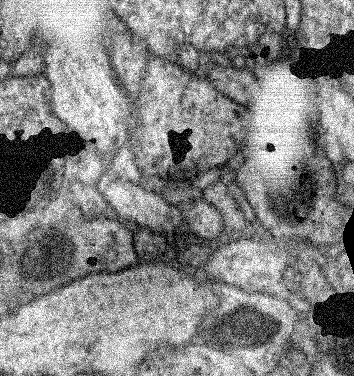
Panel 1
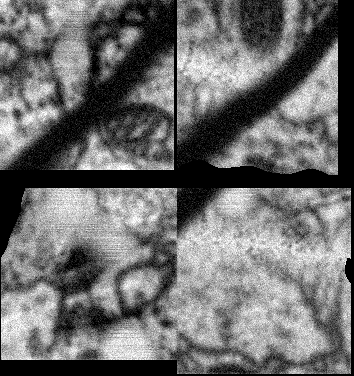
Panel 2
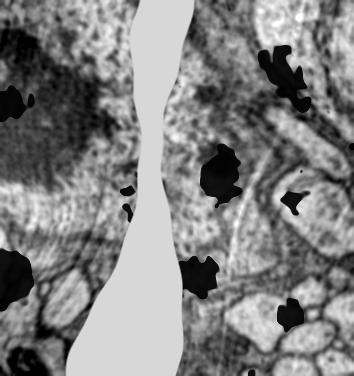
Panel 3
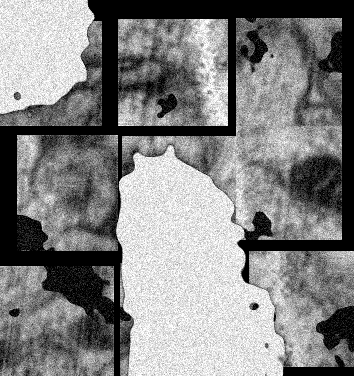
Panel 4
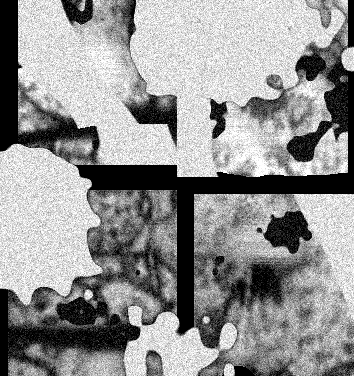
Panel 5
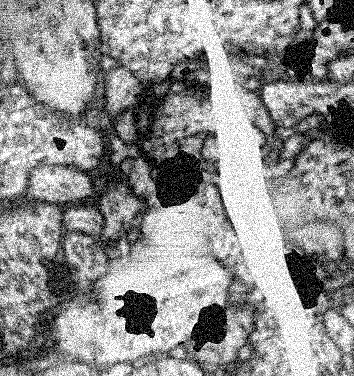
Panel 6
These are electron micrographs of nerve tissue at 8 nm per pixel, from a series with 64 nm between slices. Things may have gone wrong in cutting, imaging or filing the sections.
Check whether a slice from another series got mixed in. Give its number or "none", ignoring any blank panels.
3

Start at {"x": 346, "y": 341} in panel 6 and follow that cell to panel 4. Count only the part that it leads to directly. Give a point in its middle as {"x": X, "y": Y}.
{"x": 98, "y": 333}

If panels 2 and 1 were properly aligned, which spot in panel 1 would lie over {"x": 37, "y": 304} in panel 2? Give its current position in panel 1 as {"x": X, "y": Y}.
{"x": 343, "y": 119}

